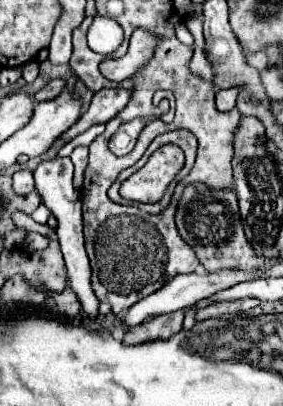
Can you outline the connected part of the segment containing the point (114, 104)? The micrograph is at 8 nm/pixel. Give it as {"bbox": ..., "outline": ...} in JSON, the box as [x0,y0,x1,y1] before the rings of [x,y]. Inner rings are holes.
{"bbox":[60,89,130,143],"outline":[[[100,89],[98,93],[94,93],[88,111],[68,131],[64,131],[64,135],[60,135],[60,141],[68,143],[76,135],[84,133],[88,127],[110,121],[118,111],[126,107],[128,99],[130,95],[126,89]]]}

